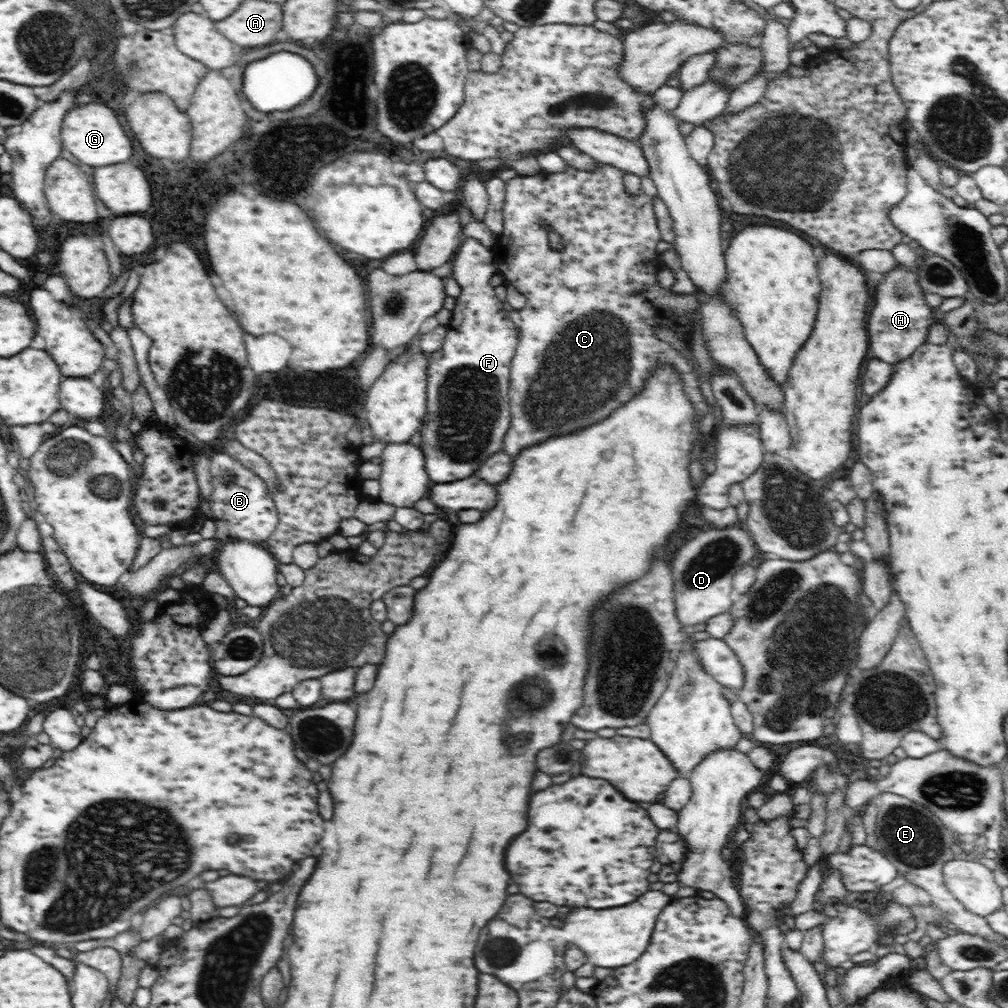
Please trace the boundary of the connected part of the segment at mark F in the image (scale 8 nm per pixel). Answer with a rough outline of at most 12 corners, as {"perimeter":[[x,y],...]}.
{"perimeter":[[466,237],[419,431],[433,483],[479,474],[511,428],[509,308]]}

